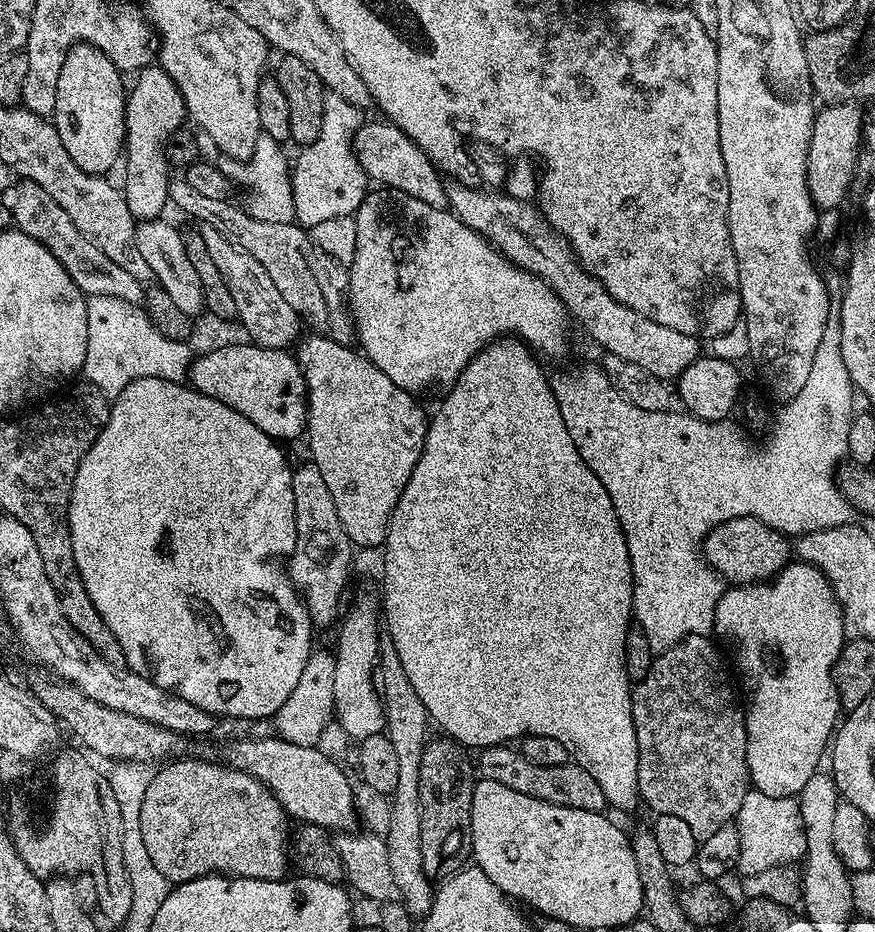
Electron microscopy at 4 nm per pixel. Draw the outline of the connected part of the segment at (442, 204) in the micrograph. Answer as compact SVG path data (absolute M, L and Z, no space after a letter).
M391 122L383 123L361 123L354 133L356 157L369 181L376 183L377 180L377 185L391 188L394 192L410 194L410 198L418 198L418 202L426 202L426 206L447 209L449 205L446 180L432 163L432 159L401 128Z

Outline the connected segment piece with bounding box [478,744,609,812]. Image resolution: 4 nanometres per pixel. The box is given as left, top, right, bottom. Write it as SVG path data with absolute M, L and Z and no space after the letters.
M499 744L493 748L479 749L480 773L486 780L502 782L502 786L510 786L510 790L518 790L518 794L530 794L530 798L538 798L542 802L550 802L554 806L570 806L578 810L604 812L609 807L606 794L602 794L602 786L582 770L575 762L562 766L534 766L515 747Z

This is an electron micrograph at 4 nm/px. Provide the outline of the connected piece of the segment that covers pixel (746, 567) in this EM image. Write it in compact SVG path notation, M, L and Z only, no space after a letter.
M749 516L730 518L710 530L702 551L709 568L713 568L721 580L732 586L771 580L790 562L790 544L784 533L776 532L766 526L766 522Z

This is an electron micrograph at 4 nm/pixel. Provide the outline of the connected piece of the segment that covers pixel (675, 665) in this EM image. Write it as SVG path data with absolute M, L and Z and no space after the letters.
M693 634L682 638L674 646L670 646L664 652L659 653L653 659L650 670L644 680L639 681L632 689L632 717L634 718L634 734L638 738L638 786L640 787L640 799L646 805L653 808L653 813L665 816L674 814L674 818L682 818L690 830L694 830L697 841L710 838L722 826L733 823L738 809L742 806L742 798L750 790L748 778L748 763L746 762L746 726L744 725L745 713L736 705L736 696L732 693L732 684L724 673L724 664L720 661L720 652L708 641L704 634Z

